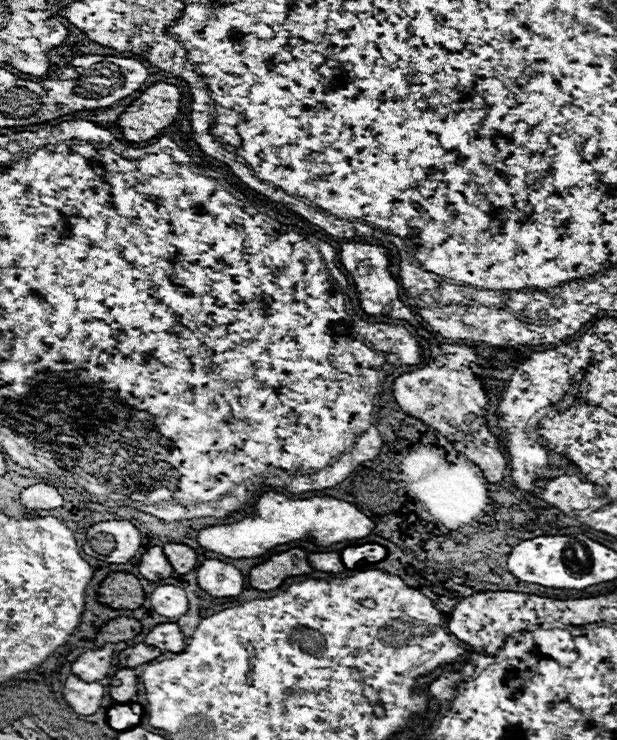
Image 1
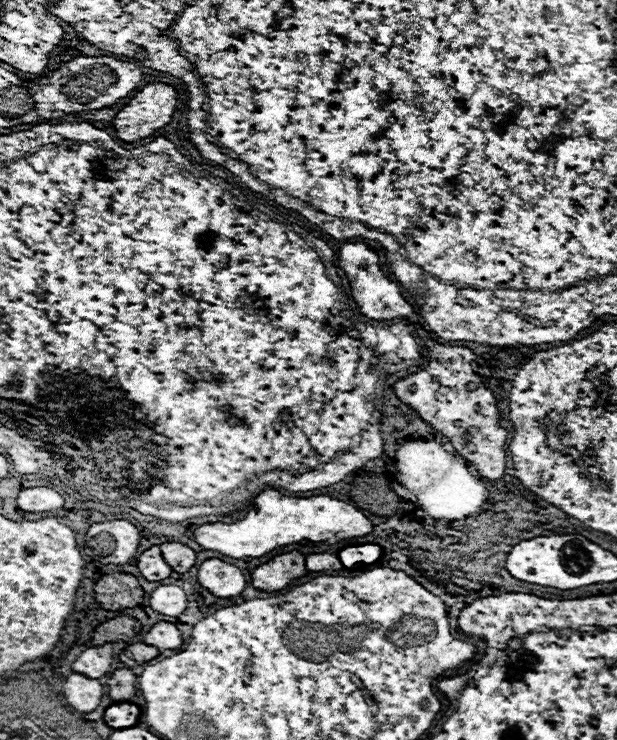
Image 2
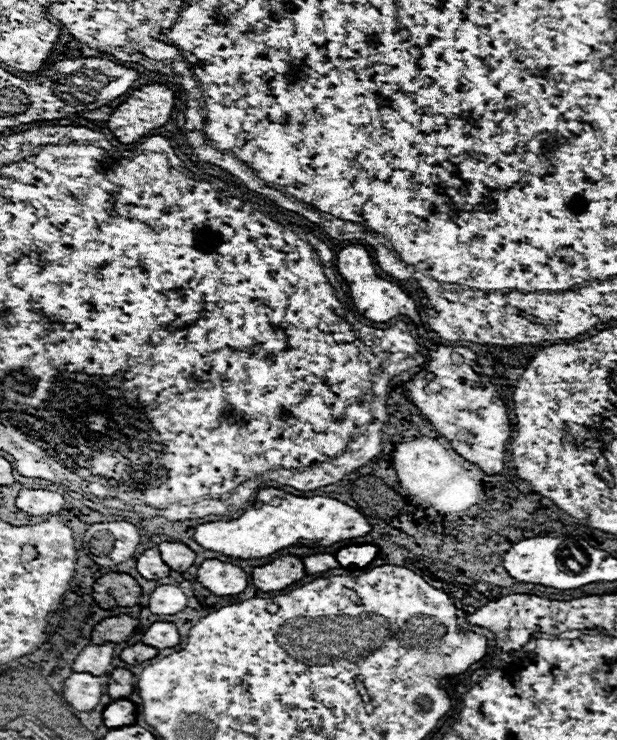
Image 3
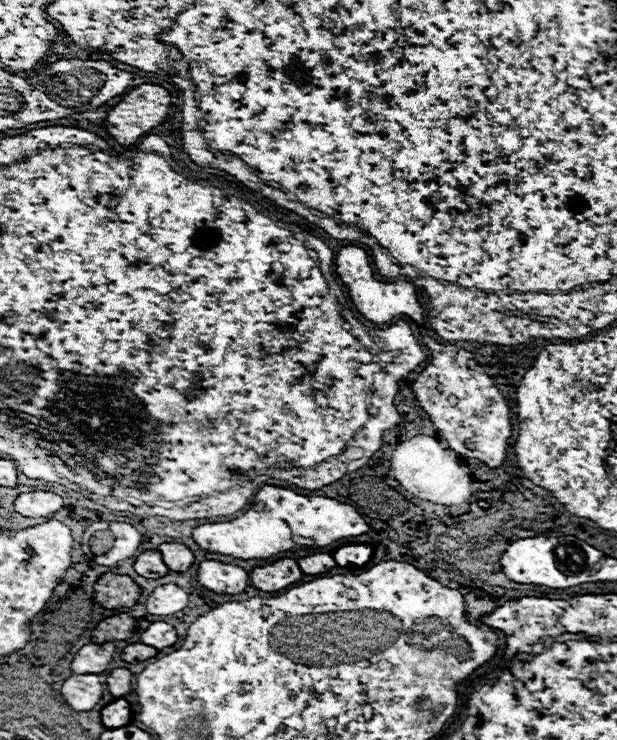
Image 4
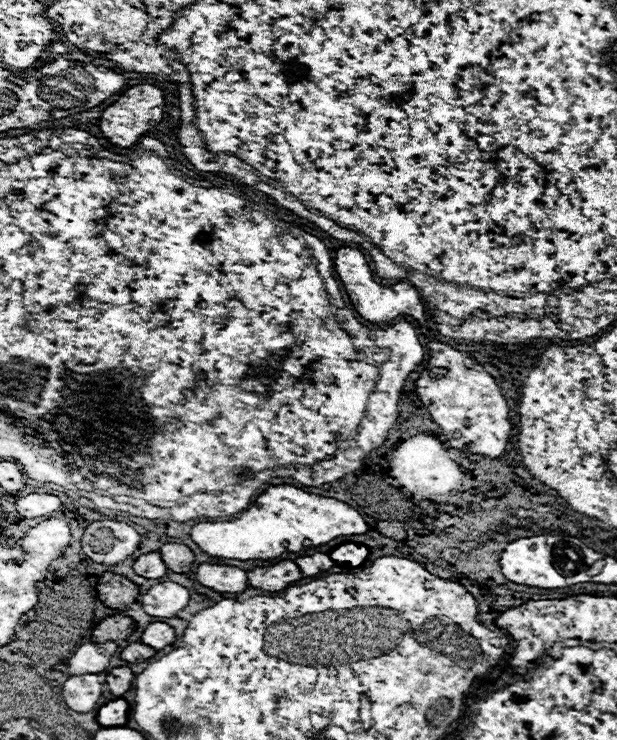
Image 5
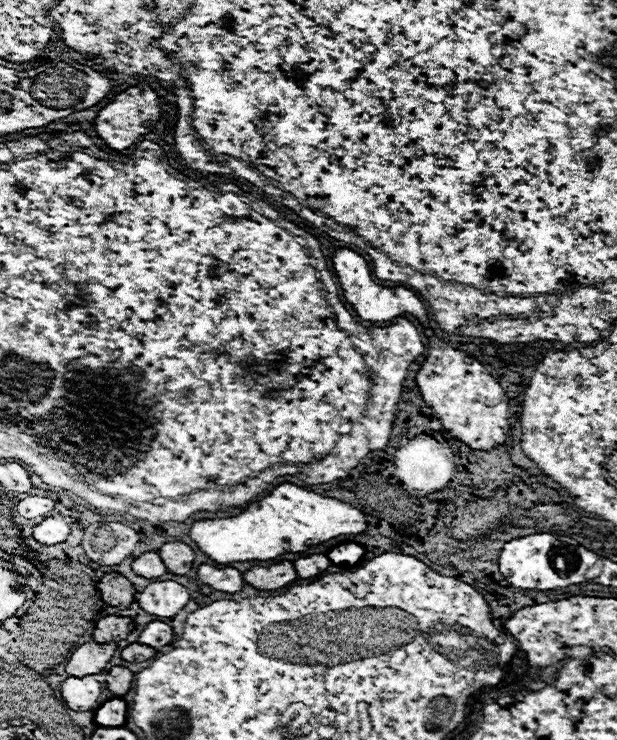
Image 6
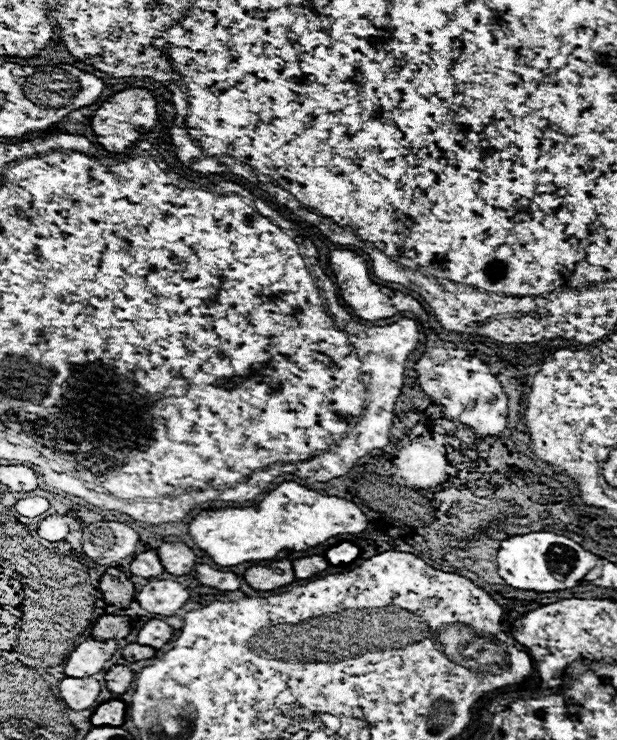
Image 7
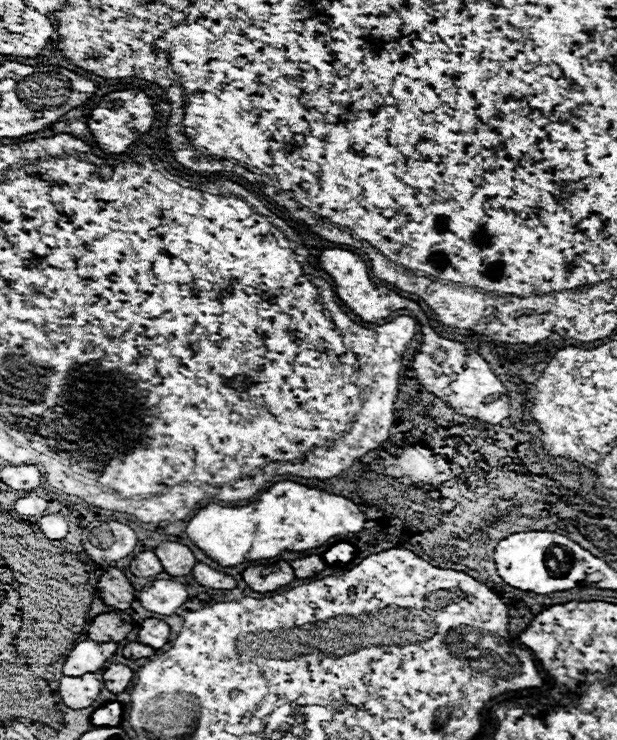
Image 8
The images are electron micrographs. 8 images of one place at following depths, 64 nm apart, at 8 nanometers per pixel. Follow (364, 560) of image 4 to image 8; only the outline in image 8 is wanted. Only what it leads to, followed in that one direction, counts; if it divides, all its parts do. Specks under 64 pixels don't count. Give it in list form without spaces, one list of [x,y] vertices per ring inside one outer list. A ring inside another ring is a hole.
[[[340,542],[340,544],[334,544],[328,552],[324,552],[324,560],[326,564],[348,564],[352,562],[356,554],[356,548],[348,542]]]

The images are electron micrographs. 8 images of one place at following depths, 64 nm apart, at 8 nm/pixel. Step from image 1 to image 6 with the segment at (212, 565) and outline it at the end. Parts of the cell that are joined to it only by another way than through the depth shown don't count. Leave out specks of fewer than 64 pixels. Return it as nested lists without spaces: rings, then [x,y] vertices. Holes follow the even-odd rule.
[[[202,564],[198,568],[198,580],[214,590],[220,590],[220,592],[240,592],[242,586],[244,586],[244,576],[240,570],[236,568],[230,568],[226,566],[224,570],[218,570],[210,564]]]

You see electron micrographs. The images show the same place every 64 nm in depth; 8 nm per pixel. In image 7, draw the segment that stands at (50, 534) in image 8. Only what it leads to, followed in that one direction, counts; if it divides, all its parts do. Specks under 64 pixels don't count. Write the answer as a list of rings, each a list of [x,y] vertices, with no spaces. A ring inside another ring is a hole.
[[[54,514],[54,516],[44,518],[44,520],[40,522],[40,526],[38,526],[36,532],[38,532],[40,538],[44,538],[44,540],[48,540],[48,542],[60,542],[60,540],[64,540],[66,534],[68,534],[68,524],[64,522],[62,516]]]

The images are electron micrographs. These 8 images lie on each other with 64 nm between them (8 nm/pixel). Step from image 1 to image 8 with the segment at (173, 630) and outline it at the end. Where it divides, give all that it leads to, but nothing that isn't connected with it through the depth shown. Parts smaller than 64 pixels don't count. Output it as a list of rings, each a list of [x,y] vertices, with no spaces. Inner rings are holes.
[[[148,618],[144,620],[140,632],[138,632],[138,642],[148,644],[154,650],[162,648],[170,640],[170,626],[158,618]]]

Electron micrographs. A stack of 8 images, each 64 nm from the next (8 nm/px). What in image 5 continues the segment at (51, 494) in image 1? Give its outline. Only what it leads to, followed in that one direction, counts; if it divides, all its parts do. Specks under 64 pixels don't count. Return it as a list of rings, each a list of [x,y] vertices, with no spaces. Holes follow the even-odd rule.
[[[26,494],[16,498],[16,512],[24,518],[50,516],[62,508],[62,500],[54,494]]]

